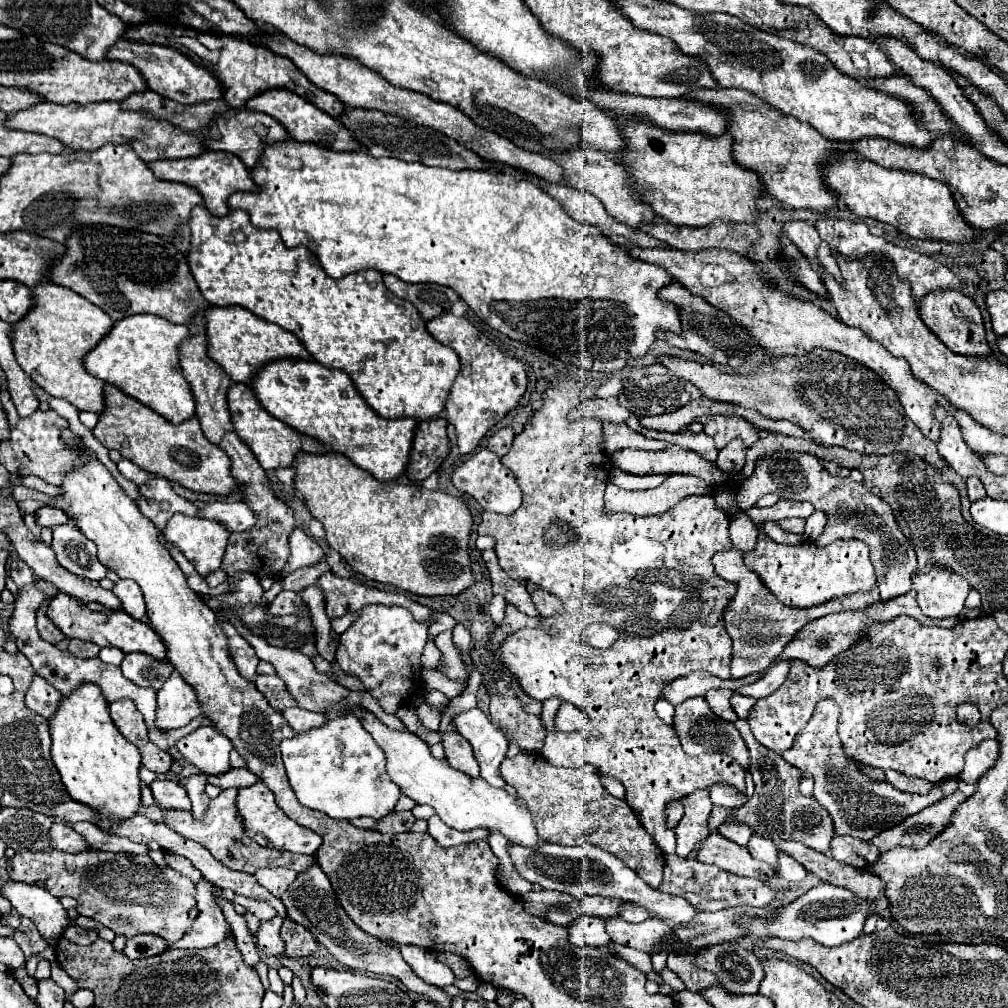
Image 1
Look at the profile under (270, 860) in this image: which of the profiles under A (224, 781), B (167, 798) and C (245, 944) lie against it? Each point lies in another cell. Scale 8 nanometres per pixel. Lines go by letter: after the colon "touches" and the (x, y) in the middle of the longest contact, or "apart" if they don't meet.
A: touches (229, 787)
B: touches (175, 809)
C: apart

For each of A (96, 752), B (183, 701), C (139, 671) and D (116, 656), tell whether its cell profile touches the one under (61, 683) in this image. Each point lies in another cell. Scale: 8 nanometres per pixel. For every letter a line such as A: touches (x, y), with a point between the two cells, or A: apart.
A: touches (92, 683)
B: touches (156, 710)
C: touches (135, 682)
D: touches (106, 662)

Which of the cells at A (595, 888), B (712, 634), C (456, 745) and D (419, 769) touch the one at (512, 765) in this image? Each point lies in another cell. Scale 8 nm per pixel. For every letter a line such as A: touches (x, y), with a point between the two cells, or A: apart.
A: touches (611, 854)
B: touches (643, 827)
C: apart
D: touches (535, 818)

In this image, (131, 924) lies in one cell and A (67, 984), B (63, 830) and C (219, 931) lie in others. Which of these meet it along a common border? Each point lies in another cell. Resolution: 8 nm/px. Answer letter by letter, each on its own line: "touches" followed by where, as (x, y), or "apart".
A: apart
B: touches (70, 852)
C: touches (193, 919)

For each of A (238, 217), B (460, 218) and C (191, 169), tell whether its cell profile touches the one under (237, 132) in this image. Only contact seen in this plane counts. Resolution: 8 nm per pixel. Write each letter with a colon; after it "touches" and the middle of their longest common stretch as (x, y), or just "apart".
A: apart
B: touches (266, 149)
C: touches (233, 154)

